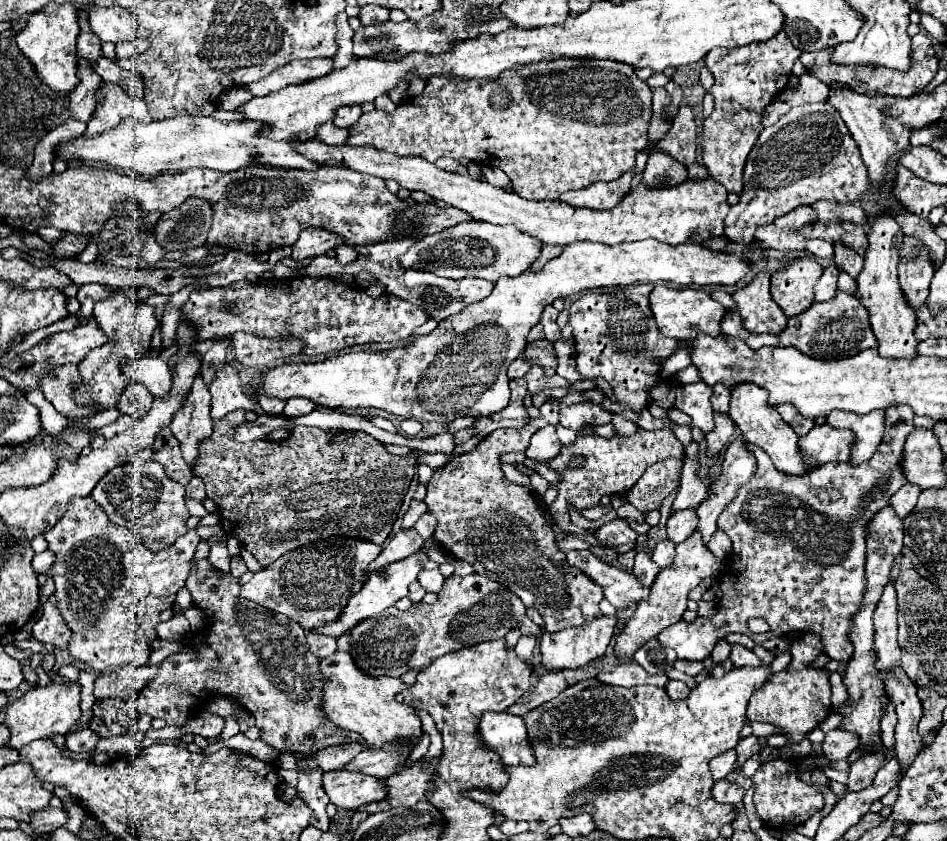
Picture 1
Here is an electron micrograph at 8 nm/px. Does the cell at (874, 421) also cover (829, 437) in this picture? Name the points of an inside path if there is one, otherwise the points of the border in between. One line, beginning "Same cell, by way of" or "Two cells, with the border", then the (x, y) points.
Two cells, with the border (826, 423), (829, 426), (833, 426), (833, 428), (847, 429), (853, 433), (854, 440), (853, 443), (850, 443), (848, 449), (849, 461)

